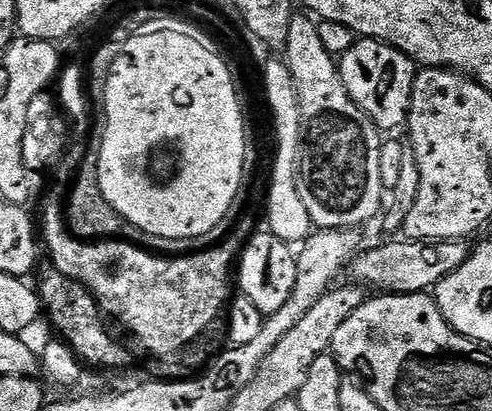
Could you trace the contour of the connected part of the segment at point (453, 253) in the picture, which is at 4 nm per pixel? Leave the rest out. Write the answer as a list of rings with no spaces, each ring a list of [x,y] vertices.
[[[441,239],[435,241],[404,241],[408,243],[384,243],[381,247],[361,250],[350,264],[350,275],[357,284],[369,288],[380,287],[384,293],[407,293],[419,295],[431,292],[454,269],[467,261],[469,244],[463,239]]]

